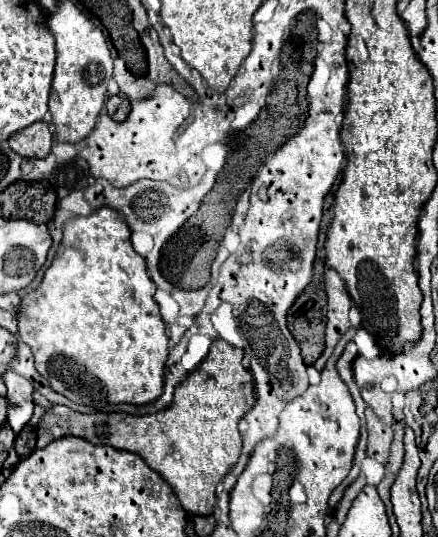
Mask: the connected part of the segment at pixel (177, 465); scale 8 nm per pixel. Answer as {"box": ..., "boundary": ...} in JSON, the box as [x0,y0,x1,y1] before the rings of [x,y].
{"box":[37,338,255,516],"boundary":[[[217,338],[211,344],[211,350],[201,366],[197,366],[183,384],[175,388],[174,398],[169,408],[151,416],[135,418],[127,414],[79,414],[67,406],[53,406],[49,408],[37,428],[37,448],[45,448],[49,442],[63,438],[63,436],[79,436],[93,444],[113,446],[117,450],[129,450],[139,454],[161,478],[173,488],[175,496],[179,498],[181,506],[199,516],[209,516],[215,508],[215,488],[223,480],[223,476],[233,468],[241,454],[241,434],[239,434],[239,420],[255,406],[253,394],[253,376],[243,366],[243,350],[227,344],[225,340]]]}

